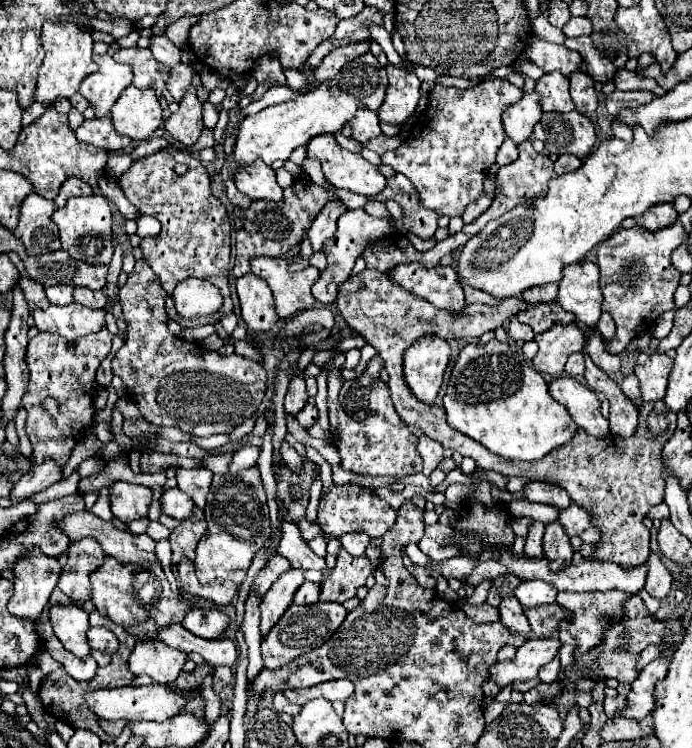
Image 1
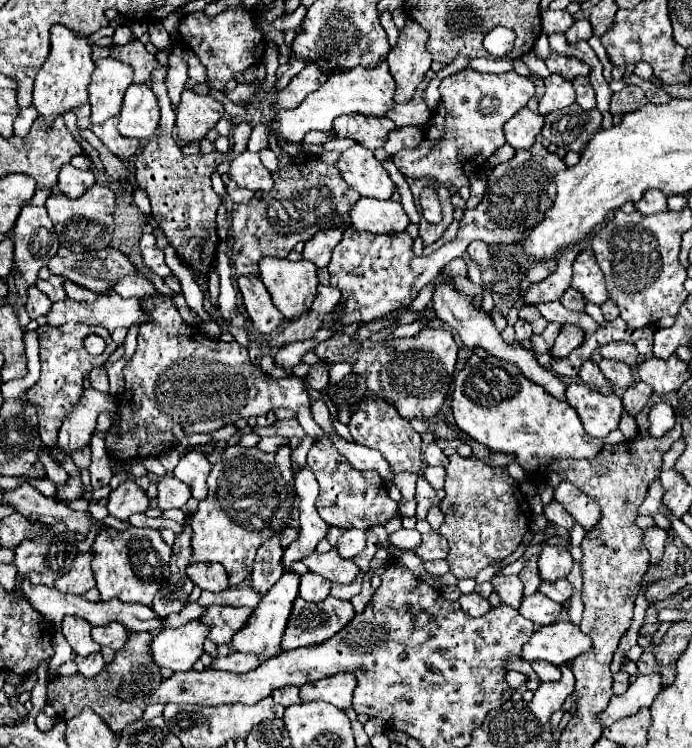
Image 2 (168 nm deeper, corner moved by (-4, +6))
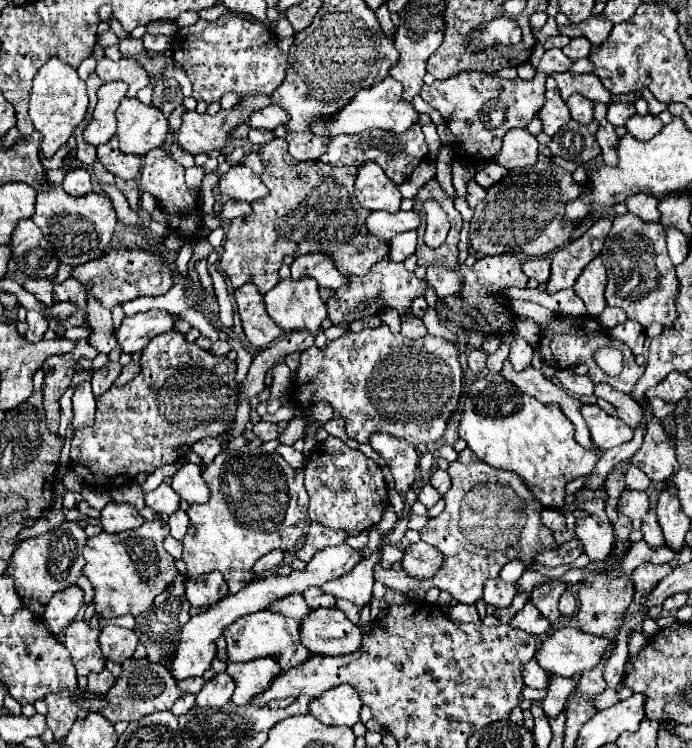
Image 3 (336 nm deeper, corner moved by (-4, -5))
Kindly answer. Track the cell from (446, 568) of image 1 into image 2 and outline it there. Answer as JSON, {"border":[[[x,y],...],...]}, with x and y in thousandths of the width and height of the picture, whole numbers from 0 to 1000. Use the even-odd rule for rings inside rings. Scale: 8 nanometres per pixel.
{"border":[[[636,747],[636,750],[618,750],[613,753],[616,755],[616,763],[621,769],[645,769],[650,766],[650,753],[645,747]]]}

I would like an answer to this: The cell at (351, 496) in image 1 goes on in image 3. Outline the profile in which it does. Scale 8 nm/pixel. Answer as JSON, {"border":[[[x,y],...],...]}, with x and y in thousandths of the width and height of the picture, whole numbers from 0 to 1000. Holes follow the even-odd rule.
{"border":[[[474,583],[471,591],[451,599],[439,623],[439,647],[448,663],[448,695],[462,698],[471,706],[500,706],[506,717],[540,706],[549,698],[552,684],[564,676],[549,623],[483,583]]]}

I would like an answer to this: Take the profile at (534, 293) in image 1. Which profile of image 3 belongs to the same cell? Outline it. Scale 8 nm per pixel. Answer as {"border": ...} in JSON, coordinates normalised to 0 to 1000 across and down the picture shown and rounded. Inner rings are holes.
{"border":[[[775,345],[775,348],[763,348],[754,353],[754,364],[763,372],[775,372],[777,377],[789,377],[795,369],[795,348],[792,345]]]}

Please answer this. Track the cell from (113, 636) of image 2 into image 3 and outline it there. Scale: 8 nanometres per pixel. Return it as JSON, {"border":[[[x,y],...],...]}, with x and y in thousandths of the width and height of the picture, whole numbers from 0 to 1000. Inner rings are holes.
{"border":[[[173,837],[147,840],[145,869],[153,877],[153,882],[176,888],[179,882],[191,880],[197,864],[199,864],[199,850],[194,848],[194,842],[173,840]]]}

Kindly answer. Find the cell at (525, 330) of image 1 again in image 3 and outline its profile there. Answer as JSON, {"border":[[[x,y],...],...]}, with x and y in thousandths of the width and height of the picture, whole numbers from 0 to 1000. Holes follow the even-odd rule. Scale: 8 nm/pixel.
{"border":[[[746,447],[743,455],[740,455],[740,460],[737,460],[737,473],[734,473],[734,481],[737,481],[740,492],[743,492],[746,497],[754,497],[757,492],[766,492],[769,471],[772,471],[769,463],[766,463],[757,452],[751,452],[751,449]]]}

